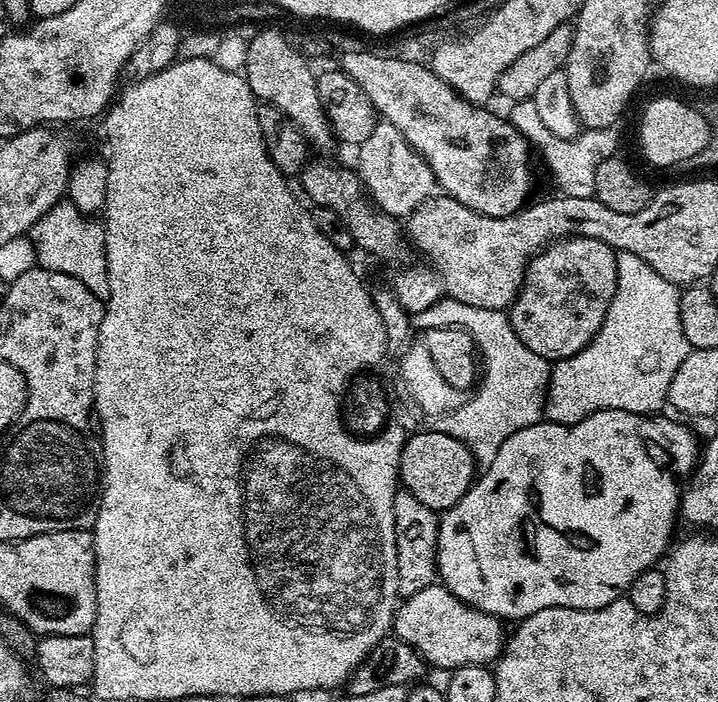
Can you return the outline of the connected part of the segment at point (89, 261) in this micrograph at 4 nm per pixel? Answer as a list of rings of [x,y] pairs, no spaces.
[[[71,202],[54,205],[38,222],[34,222],[30,233],[34,254],[39,267],[54,270],[58,274],[70,274],[78,278],[90,294],[107,301],[110,294],[110,274],[106,266],[106,234],[99,219],[86,218]]]

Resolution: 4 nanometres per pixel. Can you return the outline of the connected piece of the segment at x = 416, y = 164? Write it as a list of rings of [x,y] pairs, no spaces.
[[[387,122],[377,123],[374,134],[366,138],[366,142],[358,145],[355,171],[358,173],[364,191],[368,193],[373,205],[387,216],[407,218],[423,200],[433,195],[437,187],[430,166],[402,138],[394,126]]]

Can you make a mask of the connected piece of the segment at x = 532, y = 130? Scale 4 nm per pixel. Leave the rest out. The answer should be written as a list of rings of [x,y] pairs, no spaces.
[[[532,100],[515,101],[506,112],[506,119],[519,133],[522,134],[529,145],[540,152],[549,172],[552,174],[559,189],[557,191],[570,198],[588,198],[594,193],[595,171],[606,160],[617,155],[618,134],[617,129],[589,129],[581,131],[579,135],[570,139],[558,138],[551,133],[546,126],[542,125],[539,111],[535,109]]]

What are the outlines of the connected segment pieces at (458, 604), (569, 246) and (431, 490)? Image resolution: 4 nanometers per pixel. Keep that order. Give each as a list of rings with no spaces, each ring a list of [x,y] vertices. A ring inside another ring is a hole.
[[[439,582],[405,599],[397,607],[394,636],[420,651],[425,665],[455,670],[467,664],[491,665],[506,648],[505,625],[497,616],[486,614],[462,602]]]
[[[566,236],[541,248],[524,272],[524,285],[508,312],[514,334],[534,354],[555,362],[578,354],[598,334],[616,293],[616,249],[596,238]]]
[[[439,434],[423,435],[409,435],[405,439],[404,452],[400,455],[402,488],[412,492],[414,498],[420,499],[423,506],[447,510],[468,493],[470,478],[477,475],[478,465],[470,458],[466,445],[458,442],[458,438]]]

